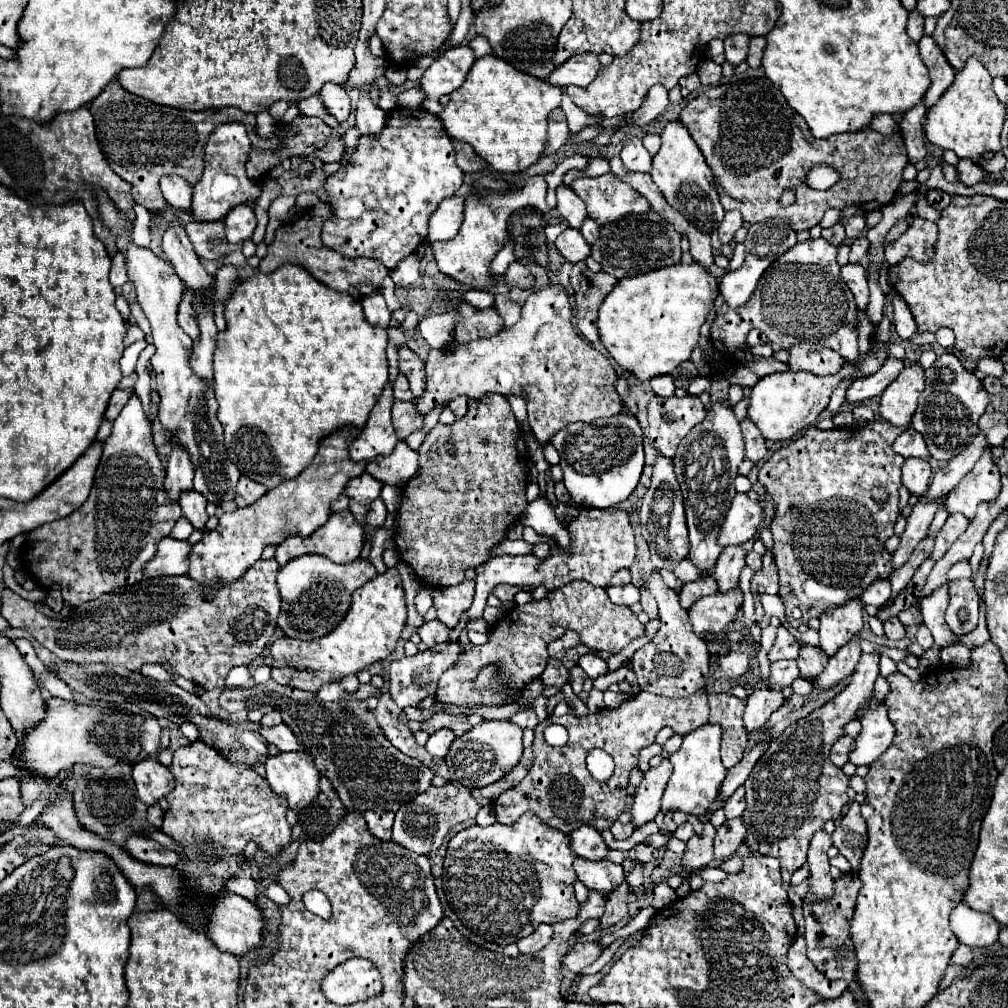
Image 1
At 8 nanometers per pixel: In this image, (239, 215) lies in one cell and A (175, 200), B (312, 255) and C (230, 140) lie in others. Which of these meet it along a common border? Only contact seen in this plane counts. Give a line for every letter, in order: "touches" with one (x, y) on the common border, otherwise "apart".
A: apart
B: apart
C: touches (233, 208)

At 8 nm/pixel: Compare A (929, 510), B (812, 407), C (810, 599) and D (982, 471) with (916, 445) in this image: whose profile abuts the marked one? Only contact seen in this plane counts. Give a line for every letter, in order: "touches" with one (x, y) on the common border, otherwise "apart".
A: apart
B: apart
C: touches (895, 441)
D: apart

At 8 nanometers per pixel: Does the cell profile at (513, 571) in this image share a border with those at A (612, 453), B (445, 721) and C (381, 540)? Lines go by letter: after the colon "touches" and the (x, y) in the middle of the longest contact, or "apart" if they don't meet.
A: touches (598, 508)
B: touches (579, 580)
C: apart

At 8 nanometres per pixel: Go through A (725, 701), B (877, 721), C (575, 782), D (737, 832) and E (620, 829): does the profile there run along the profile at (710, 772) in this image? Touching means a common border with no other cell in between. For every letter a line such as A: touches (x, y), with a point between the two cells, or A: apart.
A: touches (720, 743)
B: apart
C: touches (695, 729)
D: apart
E: apart

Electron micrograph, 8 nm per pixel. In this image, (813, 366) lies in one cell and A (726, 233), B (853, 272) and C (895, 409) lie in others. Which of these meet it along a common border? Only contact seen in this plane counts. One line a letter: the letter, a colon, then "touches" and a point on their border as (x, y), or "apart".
A: apart
B: apart
C: apart

